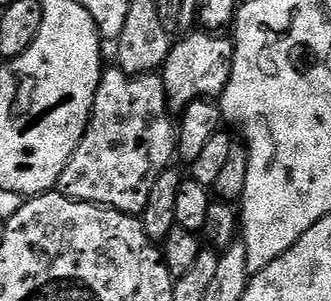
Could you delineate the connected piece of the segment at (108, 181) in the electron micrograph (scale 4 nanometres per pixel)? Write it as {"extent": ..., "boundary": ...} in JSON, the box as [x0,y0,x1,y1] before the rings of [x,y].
{"extent":[58,68,178,216],"boundary":[[[108,68],[100,75],[88,127],[78,148],[74,148],[74,156],[70,156],[70,164],[66,164],[62,172],[58,190],[75,202],[92,202],[109,210],[139,216],[146,208],[146,200],[158,176],[162,176],[162,172],[173,165],[177,154],[178,126],[173,111],[168,108],[166,88],[159,73],[128,74],[119,68]]]}

